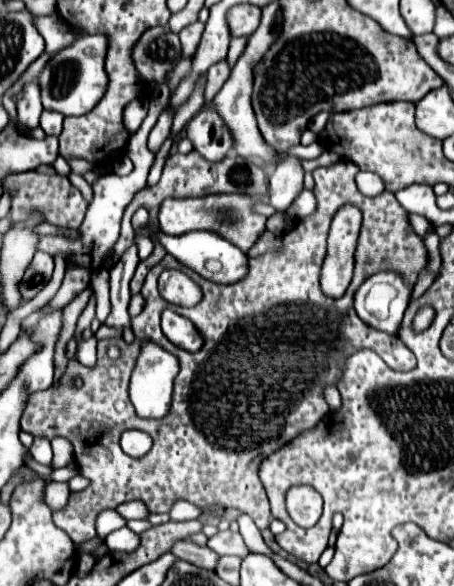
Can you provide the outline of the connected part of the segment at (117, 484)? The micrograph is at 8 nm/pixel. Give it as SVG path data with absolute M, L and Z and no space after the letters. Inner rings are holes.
M338 160L336 164L328 168L316 168L312 172L316 180L316 200L318 208L312 216L296 220L292 224L292 230L282 236L284 248L282 252L268 252L256 258L250 258L250 272L242 282L236 284L214 284L210 280L202 280L196 272L180 264L174 256L166 254L160 264L156 264L142 286L142 296L146 298L146 306L140 316L132 318L132 328L136 334L136 340L128 346L122 340L114 340L114 346L120 350L120 356L116 360L106 356L106 340L98 342L98 364L94 370L84 368L80 362L70 362L60 386L52 386L42 392L32 392L28 398L28 404L24 408L20 426L24 432L30 432L32 436L62 436L72 442L74 446L74 458L78 464L78 470L84 478L88 478L92 484L78 492L70 494L70 500L66 508L60 508L58 512L52 512L54 524L64 530L74 544L86 542L96 536L96 514L104 508L116 508L122 502L130 500L142 500L150 508L150 512L170 512L172 504L176 500L188 500L196 504L198 508L210 506L210 504L222 504L226 508L240 508L244 510L254 524L260 530L266 530L272 522L272 512L268 504L266 490L258 478L258 462L262 462L262 456L276 452L284 444L290 444L290 440L318 424L328 412L328 404L322 396L322 390L326 384L338 384L338 376L342 376L342 368L346 364L346 356L368 348L374 350L392 370L406 372L410 370L410 364L414 362L414 354L402 344L398 336L378 332L362 320L358 320L358 314L354 312L354 292L358 290L358 284L366 280L366 276L374 276L378 272L386 272L386 268L394 268L394 272L402 272L410 284L418 282L420 272L428 266L428 250L424 246L424 240L410 228L410 222L404 218L404 208L398 204L392 192L382 192L374 198L362 196L356 188L354 176L358 166L350 160ZM344 204L354 204L362 210L362 230L356 250L356 274L352 284L348 286L346 294L342 298L330 298L324 296L318 286L320 266L326 256L326 236L330 230L330 222L338 208ZM164 268L178 268L184 274L188 274L204 292L204 298L194 308L182 308L166 302L158 294L158 276ZM164 308L170 308L178 312L180 316L186 316L198 332L204 338L204 344L198 352L186 352L172 344L160 328L160 312ZM144 338L152 338L154 342L162 344L168 352L176 354L180 360L180 374L174 384L174 396L172 396L172 408L170 412L160 420L144 420L138 418L134 412L134 406L128 400L128 380L136 362L136 356L140 352L140 342ZM80 376L84 380L82 388L72 386L72 378ZM124 430L142 430L150 434L152 448L142 458L132 458L120 450L120 436Z

